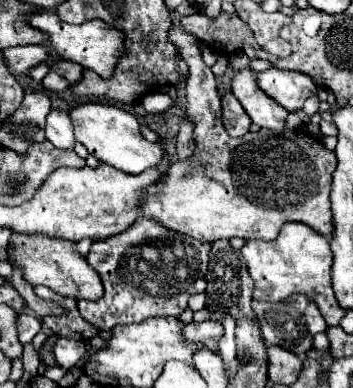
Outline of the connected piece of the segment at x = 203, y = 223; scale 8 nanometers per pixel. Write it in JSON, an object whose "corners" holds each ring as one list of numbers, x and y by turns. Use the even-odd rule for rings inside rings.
{"corners":[[172,28,168,38,180,50,180,56,186,60,190,68,190,76,186,80,186,114,194,124,196,152,190,160,170,166,162,184,154,184,148,188,146,196,150,198,144,200,140,214,146,218,154,218,168,230,192,236,200,242,216,242,220,238,274,240,286,222,304,222,322,236,330,238,334,232,330,210,332,172,336,170,334,152,328,150,320,140,310,140,310,136,300,130,272,132,262,128,250,134,248,140,230,138,222,124,222,108,220,94,216,90,216,78,212,70,202,62,196,38,182,32,180,28]]}

